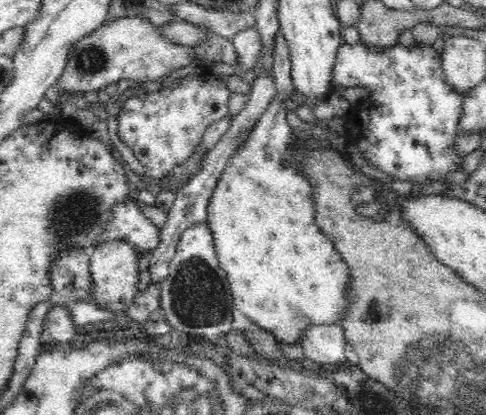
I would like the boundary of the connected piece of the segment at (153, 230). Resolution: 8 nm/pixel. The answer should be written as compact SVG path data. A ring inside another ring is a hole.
M127 197L113 205L112 213L113 219L107 223L99 241L95 241L95 248L109 241L125 241L140 258L145 252L153 253L159 247L160 229L145 217L133 198Z

